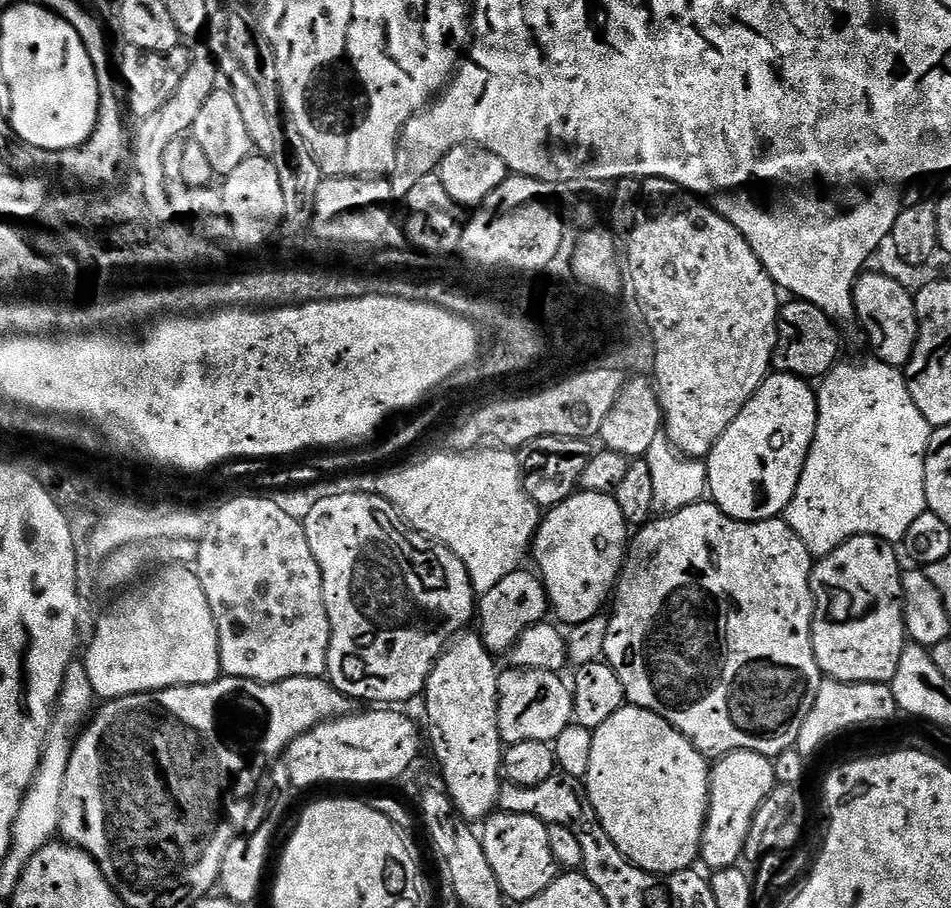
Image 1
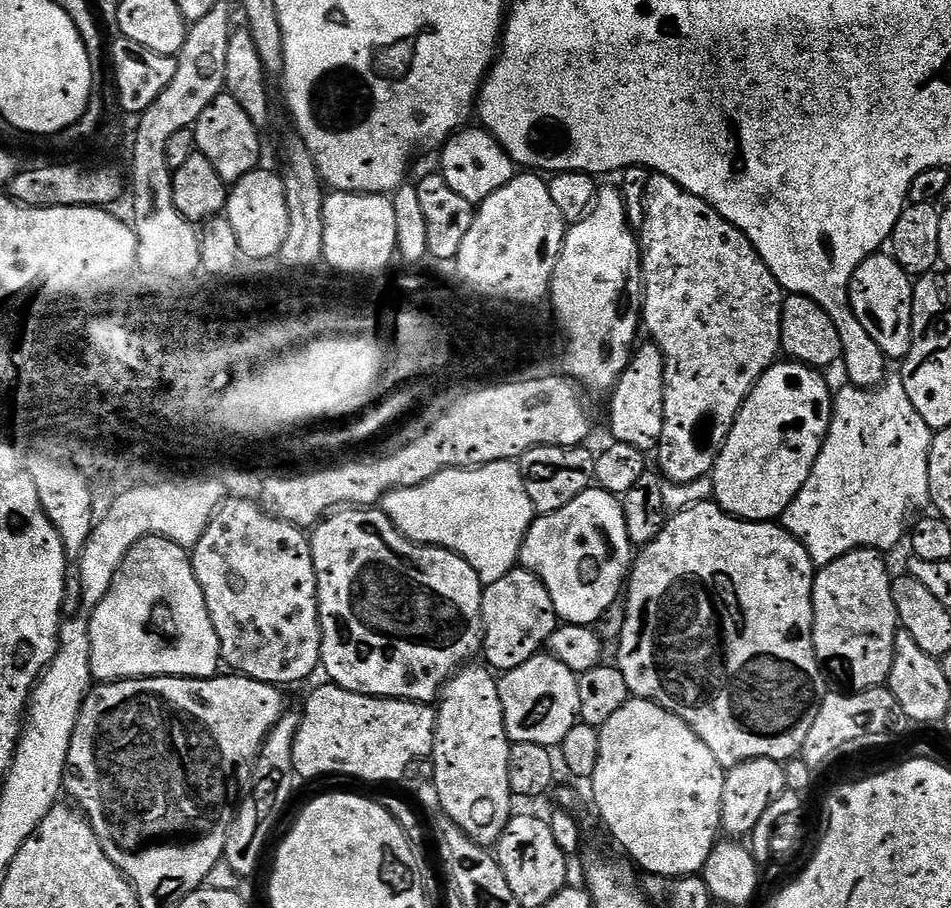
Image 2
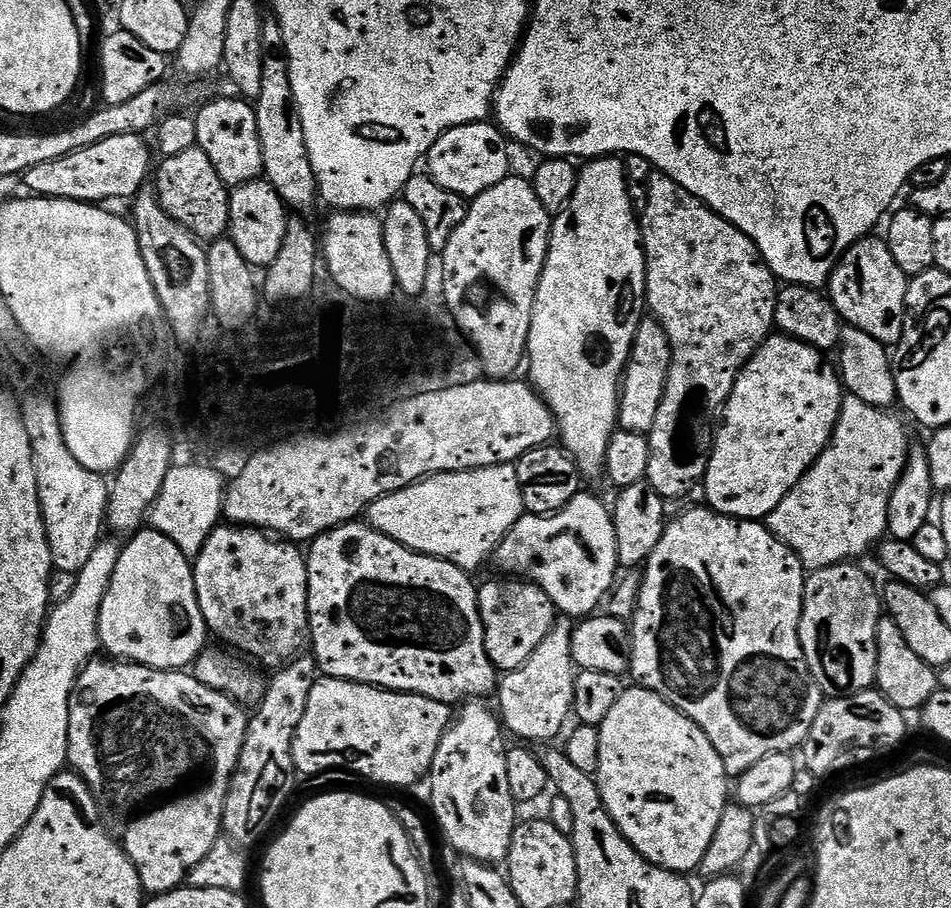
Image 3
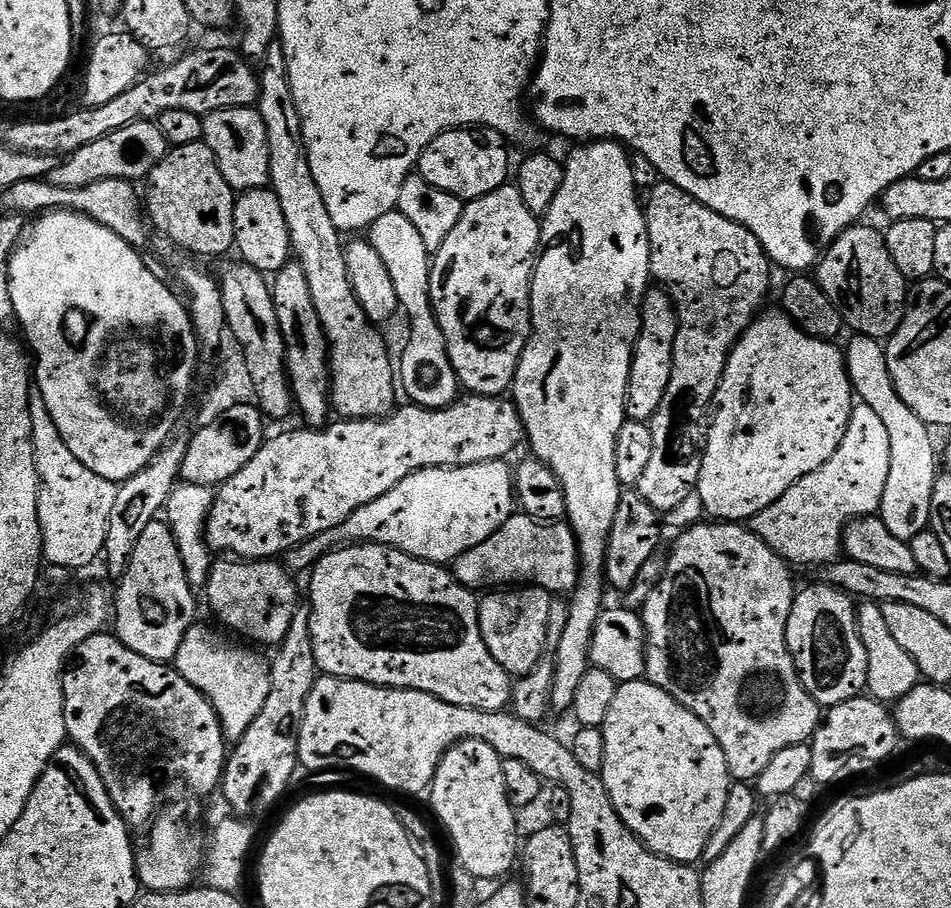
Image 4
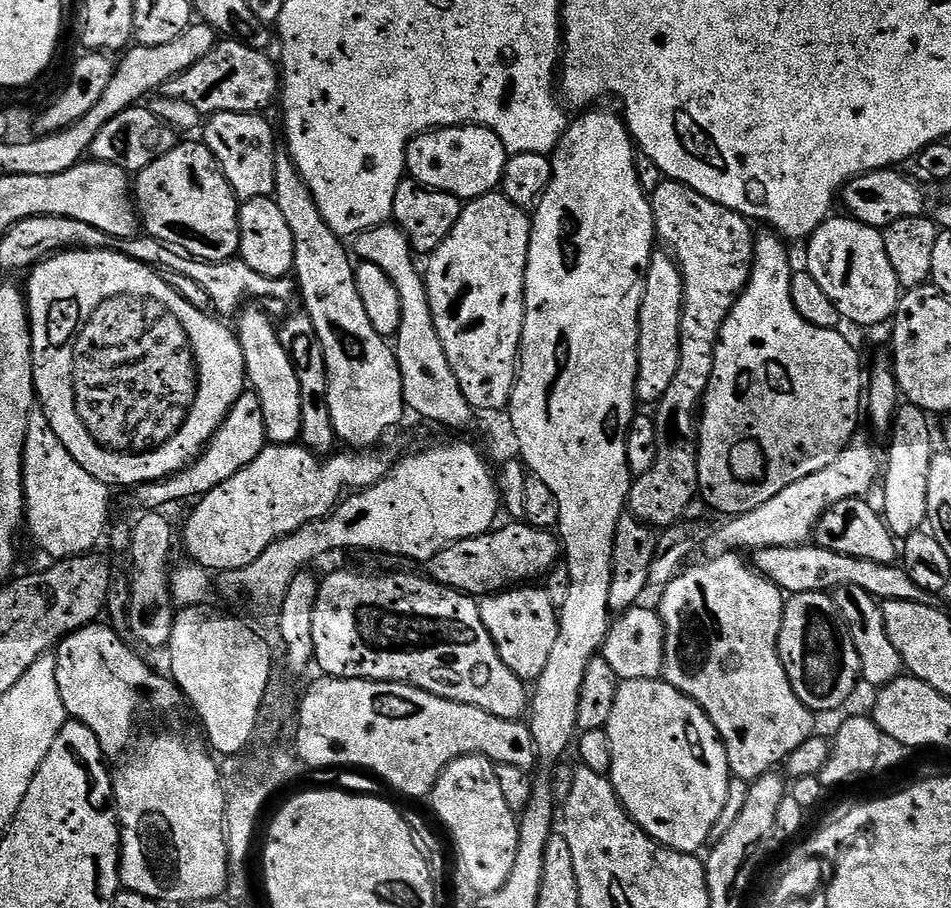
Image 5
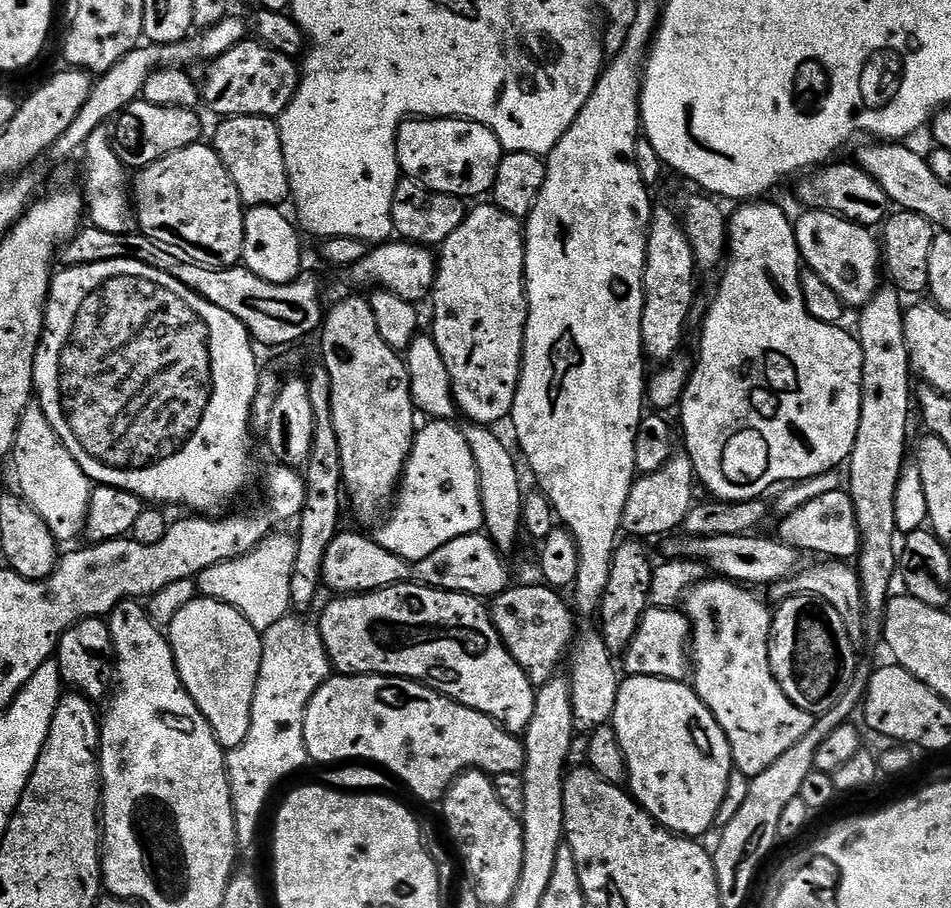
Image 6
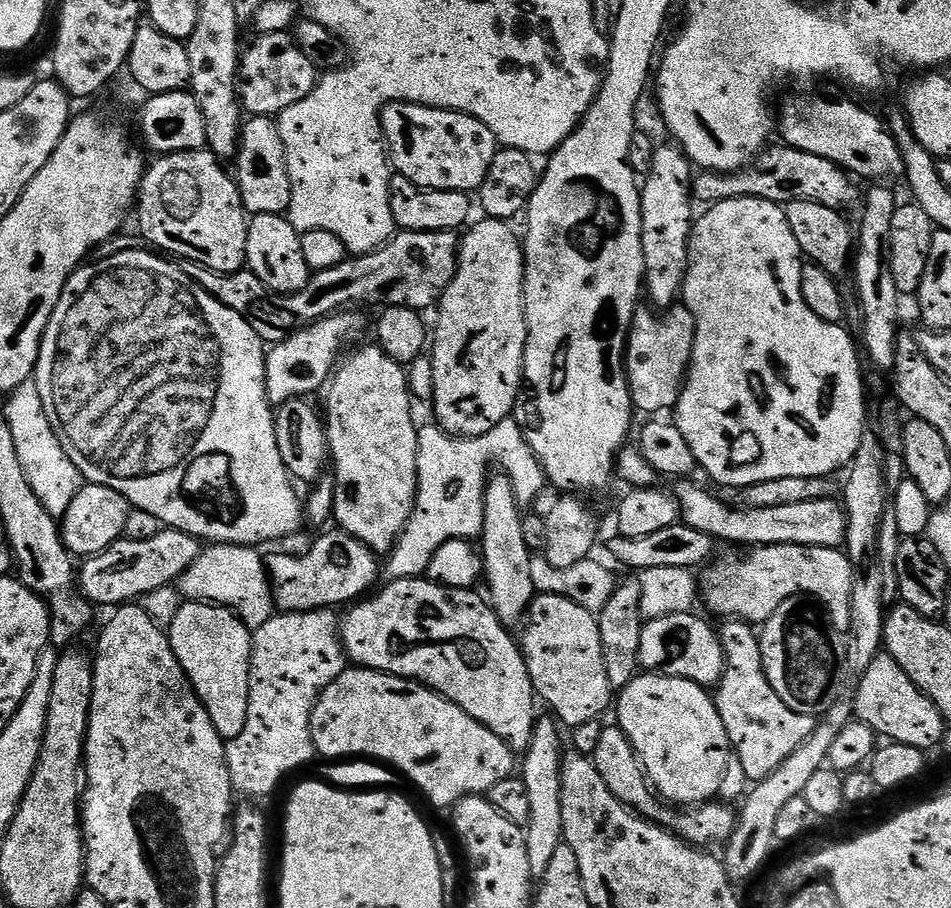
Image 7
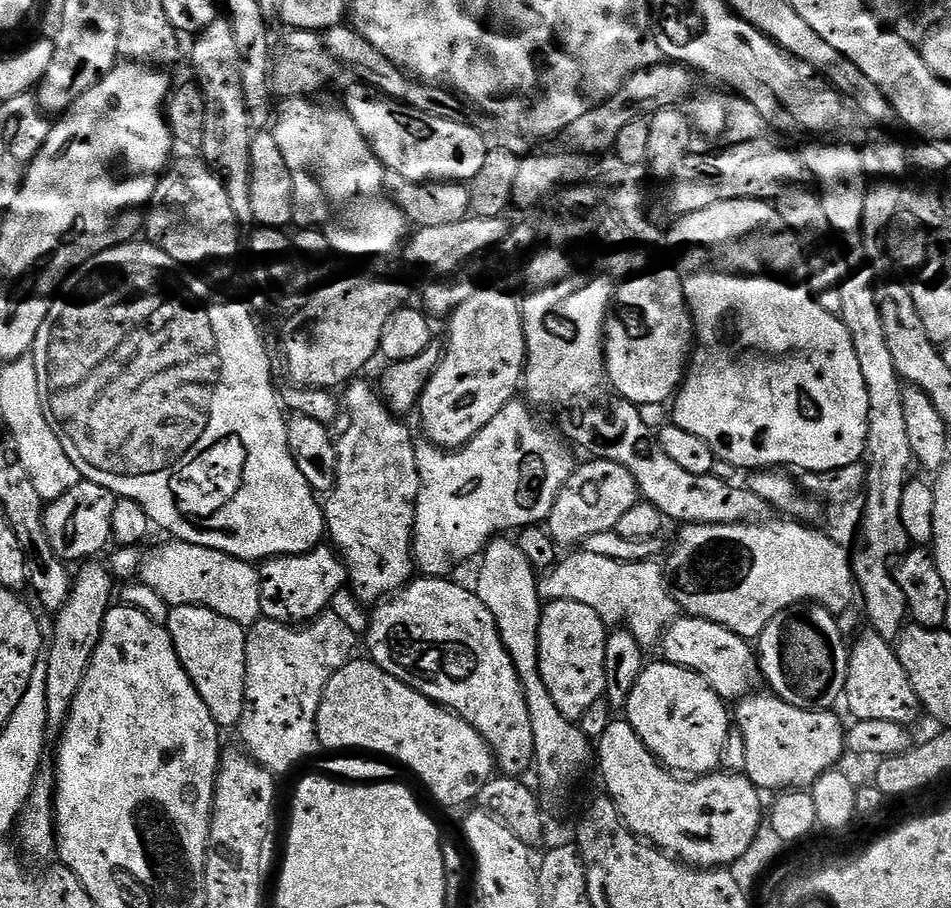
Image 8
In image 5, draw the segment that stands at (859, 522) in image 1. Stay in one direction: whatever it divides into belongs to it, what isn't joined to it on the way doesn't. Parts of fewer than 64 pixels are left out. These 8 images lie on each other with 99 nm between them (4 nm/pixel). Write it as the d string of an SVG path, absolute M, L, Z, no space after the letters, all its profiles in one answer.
M863 434L852 437L850 443L818 474L810 474L774 494L770 502L762 502L749 512L732 518L732 532L749 544L752 550L762 548L793 548L799 544L809 543L819 529L820 520L838 502L858 500L867 497L872 487L877 487L878 477L882 472L882 460L876 457L876 448Z

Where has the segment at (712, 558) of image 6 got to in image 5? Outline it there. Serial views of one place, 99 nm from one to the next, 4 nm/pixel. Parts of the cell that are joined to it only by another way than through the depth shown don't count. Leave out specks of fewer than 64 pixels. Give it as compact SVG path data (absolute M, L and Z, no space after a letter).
M813 543L799 544L793 548L762 548L755 553L754 566L764 576L774 581L785 594L797 592L826 592L858 586L866 594L885 600L924 600L926 593L910 578L903 567L896 564L866 562L866 558L850 558L850 554L838 554L829 548Z

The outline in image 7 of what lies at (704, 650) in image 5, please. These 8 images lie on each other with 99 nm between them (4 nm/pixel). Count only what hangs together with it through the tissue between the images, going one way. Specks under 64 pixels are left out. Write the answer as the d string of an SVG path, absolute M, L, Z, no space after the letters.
M733 619L721 624L724 625L719 625L718 635L720 643L724 645L726 667L724 677L721 678L714 692L716 709L722 718L722 726L726 726L731 751L738 758L738 762L742 762L742 770L746 770L748 781L765 780L771 772L778 770L778 766L782 766L782 762L786 762L786 758L790 758L790 754L794 754L794 750L798 750L798 746L802 746L802 742L806 742L806 738L810 738L817 717L798 714L790 710L790 706L786 706L786 702L782 702L782 698L774 694L764 673L764 664L760 660L762 658L760 638L753 625Z

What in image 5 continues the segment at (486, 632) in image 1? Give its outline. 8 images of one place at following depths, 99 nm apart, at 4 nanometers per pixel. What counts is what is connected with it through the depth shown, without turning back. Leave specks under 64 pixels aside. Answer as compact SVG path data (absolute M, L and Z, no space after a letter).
M513 586L483 597L479 605L482 622L492 636L502 662L510 666L510 670L519 680L535 682L542 674L542 670L546 670L550 649L553 648L554 638L558 638L560 629L558 609L554 606L554 602L550 602L547 587Z

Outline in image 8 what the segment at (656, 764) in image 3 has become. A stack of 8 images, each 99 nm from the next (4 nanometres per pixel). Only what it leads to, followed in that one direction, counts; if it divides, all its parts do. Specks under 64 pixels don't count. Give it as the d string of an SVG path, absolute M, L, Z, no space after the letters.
M667 662L649 663L630 690L626 719L642 742L665 768L688 778L707 776L721 767L720 759L730 731L730 708L710 685L696 672Z

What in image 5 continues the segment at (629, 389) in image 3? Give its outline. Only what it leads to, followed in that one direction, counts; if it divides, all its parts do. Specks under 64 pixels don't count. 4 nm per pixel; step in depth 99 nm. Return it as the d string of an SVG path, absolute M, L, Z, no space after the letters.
M653 255L644 277L644 297L638 318L638 374L636 375L636 399L641 405L659 404L674 374L678 374L680 357L680 331L684 309L684 283L680 266L671 255Z

